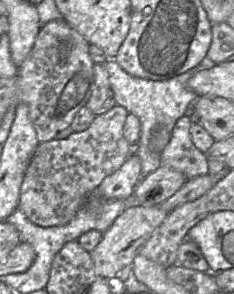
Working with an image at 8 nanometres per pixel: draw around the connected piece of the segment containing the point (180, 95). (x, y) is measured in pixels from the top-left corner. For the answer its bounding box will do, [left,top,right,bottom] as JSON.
[102,57,216,178]

